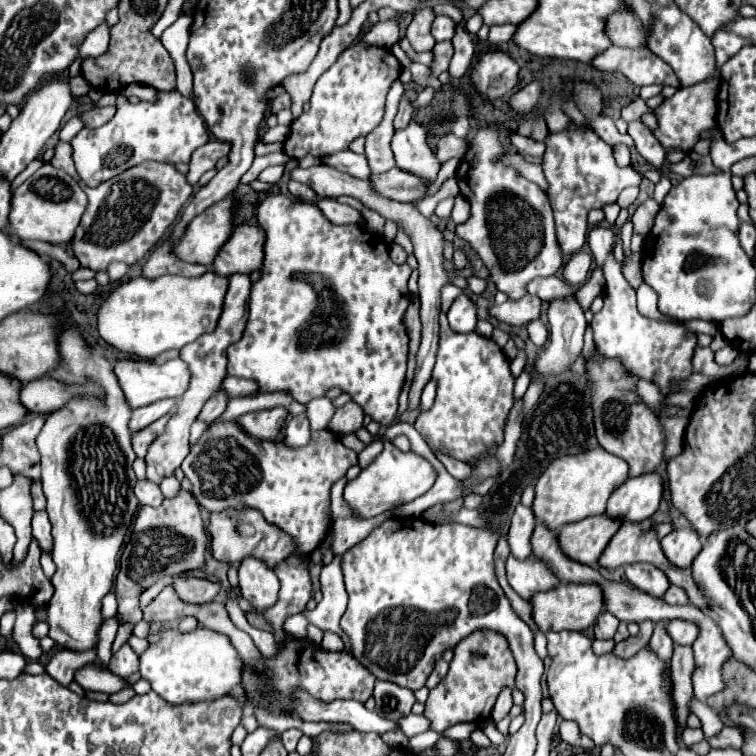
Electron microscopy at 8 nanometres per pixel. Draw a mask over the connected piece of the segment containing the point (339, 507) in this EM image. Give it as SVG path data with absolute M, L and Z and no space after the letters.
M344 476L343 480L339 480L333 490L331 490L331 510L333 510L333 518L355 518L353 510L347 508L347 502L341 496L341 486L347 484L347 478Z

